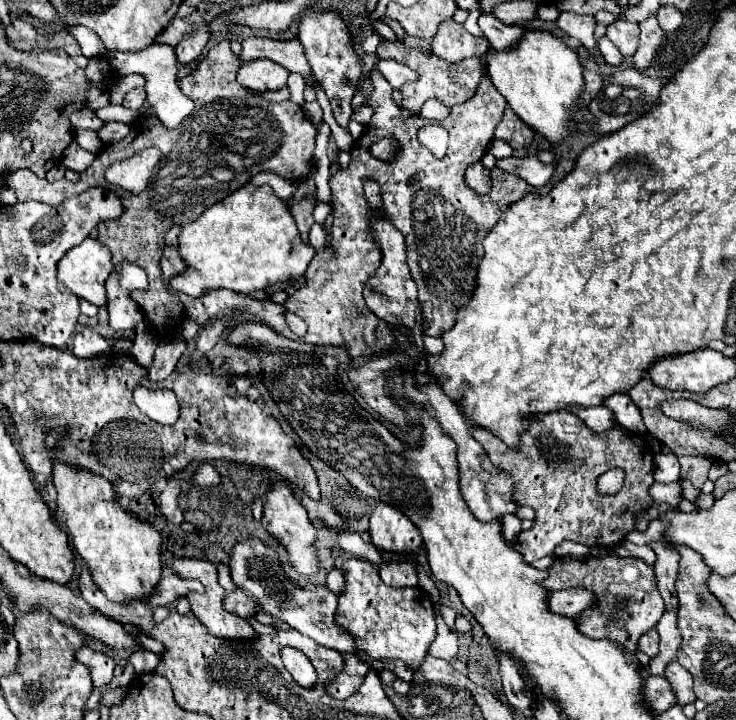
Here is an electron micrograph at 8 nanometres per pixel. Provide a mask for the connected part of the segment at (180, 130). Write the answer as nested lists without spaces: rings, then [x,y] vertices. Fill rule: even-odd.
[[[218,42],[206,54],[206,58],[200,60],[196,68],[178,82],[182,94],[190,96],[194,102],[194,112],[190,114],[190,118],[186,118],[178,128],[168,130],[162,128],[162,124],[158,124],[158,120],[154,120],[152,116],[140,116],[124,140],[102,146],[92,166],[80,174],[78,184],[68,182],[66,178],[50,184],[46,178],[38,178],[32,170],[18,170],[16,174],[10,174],[6,182],[8,186],[16,188],[16,196],[20,202],[34,200],[58,206],[66,198],[72,198],[92,186],[116,190],[116,186],[110,186],[104,180],[104,172],[114,162],[136,156],[152,146],[162,152],[162,158],[156,164],[154,180],[148,182],[146,190],[138,196],[126,192],[126,196],[122,198],[122,216],[104,220],[98,226],[98,242],[108,246],[114,266],[120,262],[130,262],[146,270],[150,288],[146,292],[132,292],[132,296],[144,310],[144,316],[148,316],[148,322],[152,324],[156,336],[166,334],[168,318],[174,322],[182,318],[180,300],[162,282],[160,256],[164,248],[164,234],[174,224],[184,226],[196,220],[196,216],[200,216],[206,208],[248,184],[250,178],[258,172],[268,170],[286,180],[300,180],[306,178],[314,166],[316,130],[314,124],[306,118],[304,110],[290,100],[268,102],[250,94],[236,82],[240,64],[240,58],[230,50],[230,42]],[[238,116],[250,118],[254,120],[254,124],[250,128],[238,128],[234,124],[234,118]],[[218,142],[222,144],[220,148],[224,148],[224,152],[218,152]]]

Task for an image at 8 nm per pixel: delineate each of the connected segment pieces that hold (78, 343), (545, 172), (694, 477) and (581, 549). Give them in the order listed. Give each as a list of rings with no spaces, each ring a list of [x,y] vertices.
[[[80,328],[78,334],[74,336],[72,354],[78,358],[98,356],[98,354],[108,352],[108,350],[110,350],[110,344],[106,342],[106,338],[100,336],[98,332],[94,332],[92,328]]]
[[[536,156],[502,158],[502,160],[496,162],[496,166],[500,170],[504,170],[504,172],[510,172],[510,174],[522,178],[530,186],[544,186],[552,178],[552,174],[554,174],[554,166],[542,164]]]
[[[682,456],[680,466],[682,466],[680,478],[686,478],[696,488],[702,488],[702,484],[708,480],[708,470],[710,470],[712,462],[706,460],[704,456]]]
[[[562,542],[556,550],[554,550],[554,554],[556,556],[588,556],[588,552],[590,552],[590,548],[586,548],[584,544],[576,544],[576,542]]]

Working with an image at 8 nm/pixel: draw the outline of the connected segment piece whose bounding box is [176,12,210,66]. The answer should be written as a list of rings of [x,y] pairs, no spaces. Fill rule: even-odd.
[[[200,12],[188,16],[188,22],[196,24],[198,26],[198,32],[194,32],[194,36],[186,36],[186,40],[182,40],[178,46],[176,46],[176,56],[178,56],[178,62],[180,64],[192,64],[200,54],[202,50],[206,48],[206,42],[210,38],[210,32],[206,32],[206,20],[202,18]]]

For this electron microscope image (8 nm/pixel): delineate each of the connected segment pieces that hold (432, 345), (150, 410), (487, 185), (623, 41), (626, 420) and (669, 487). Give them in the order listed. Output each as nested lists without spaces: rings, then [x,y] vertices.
[[[423,336],[424,347],[430,354],[439,354],[444,350],[444,343],[441,337]]]
[[[134,388],[134,404],[142,414],[160,424],[174,424],[179,417],[180,407],[172,390],[166,388]]]
[[[480,162],[478,164],[472,164],[470,168],[466,168],[464,178],[466,178],[468,188],[472,188],[476,194],[488,194],[490,188],[492,188],[490,170],[486,170]]]
[[[616,20],[614,24],[608,26],[606,36],[612,40],[612,44],[624,54],[624,56],[634,56],[640,40],[640,32],[638,32],[638,24],[634,22],[624,22],[624,20]]]
[[[628,394],[626,396],[610,396],[610,400],[606,400],[604,406],[612,410],[614,418],[620,424],[624,424],[626,430],[630,430],[630,432],[634,432],[638,436],[644,436],[646,426],[642,422],[642,416],[640,416],[638,408],[634,408],[634,402],[630,400]]]
[[[654,482],[650,486],[650,498],[656,502],[654,506],[660,506],[664,502],[668,502],[670,506],[678,506],[680,498],[682,498],[682,488],[679,482],[664,484],[662,482]]]

